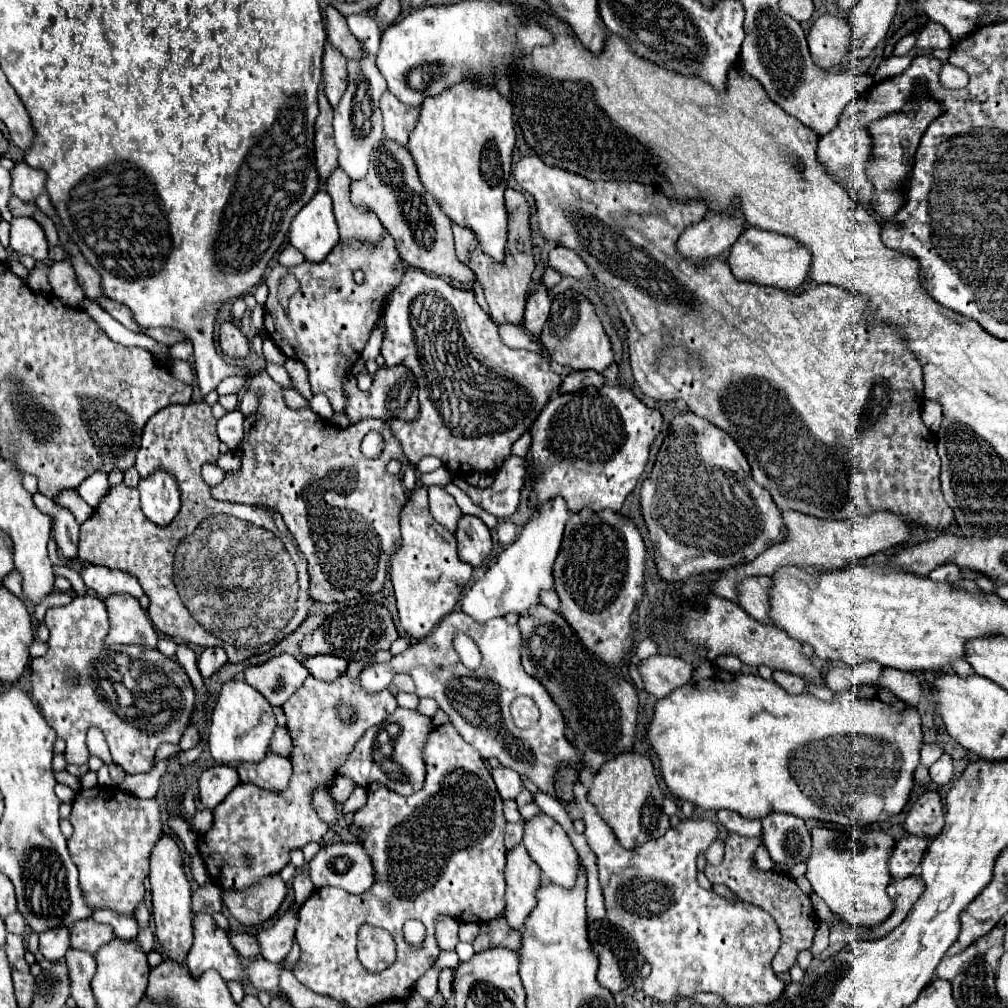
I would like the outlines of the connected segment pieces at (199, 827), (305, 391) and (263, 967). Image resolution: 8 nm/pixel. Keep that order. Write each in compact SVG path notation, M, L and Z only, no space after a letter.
M197 808L195 810L195 814L193 814L193 818L191 818L191 822L187 820L187 824L189 824L189 828L195 832L195 834L205 834L209 828L211 828L211 822L213 822L213 814L211 814L211 810L207 810L207 808Z
M289 358L287 364L285 364L285 370L293 382L293 388L305 398L305 400L311 400L313 392L311 392L311 386L309 386L309 374L307 374L307 368L299 362L299 360L293 360Z
M257 958L253 962L249 962L249 966L245 968L245 978L251 986L255 986L257 990L265 990L271 996L283 996L279 988L279 974L281 974L281 964L271 964L265 962L263 958Z

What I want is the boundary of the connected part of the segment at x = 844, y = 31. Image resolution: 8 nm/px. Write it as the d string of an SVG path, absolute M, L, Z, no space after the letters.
M823 14L811 26L807 34L807 42L809 42L811 58L817 66L821 66L823 70L841 68L853 44L847 18Z

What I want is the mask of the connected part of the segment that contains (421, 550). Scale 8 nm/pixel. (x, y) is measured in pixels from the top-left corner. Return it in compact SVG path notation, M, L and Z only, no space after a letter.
M425 486L409 494L399 518L401 546L391 556L391 580L397 596L401 626L411 638L421 640L461 600L461 592L469 584L473 568L459 560L455 536L451 532L445 532L445 528L441 528L441 524L437 524L433 516L429 516Z

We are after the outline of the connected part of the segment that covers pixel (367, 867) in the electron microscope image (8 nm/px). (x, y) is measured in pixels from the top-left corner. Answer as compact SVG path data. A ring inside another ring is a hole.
M331 844L319 850L309 862L311 882L321 886L339 886L351 894L363 894L375 882L375 868L361 844Z

